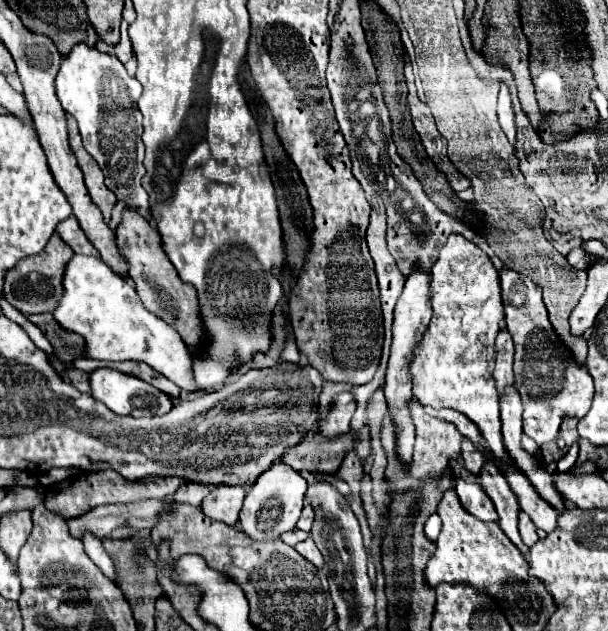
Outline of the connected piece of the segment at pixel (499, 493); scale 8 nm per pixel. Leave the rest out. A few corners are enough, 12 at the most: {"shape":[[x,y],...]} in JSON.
{"shape":[[492,460],[480,470],[480,484],[498,510],[498,524],[530,554],[518,534],[518,500]]}

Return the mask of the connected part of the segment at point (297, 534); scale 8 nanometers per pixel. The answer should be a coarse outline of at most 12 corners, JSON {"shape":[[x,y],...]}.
{"shape":[[292,530],[282,534],[281,540],[296,546],[310,537],[310,532]]}

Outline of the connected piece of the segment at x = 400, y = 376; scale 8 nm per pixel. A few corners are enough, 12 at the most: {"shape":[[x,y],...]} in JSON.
{"shape":[[414,266],[394,310],[384,394],[398,456],[414,450],[412,358],[432,318],[432,274]]}

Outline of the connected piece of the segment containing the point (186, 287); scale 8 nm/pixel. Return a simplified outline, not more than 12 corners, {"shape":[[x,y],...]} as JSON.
{"shape":[[124,206],[116,246],[146,310],[190,350],[202,342],[196,290],[158,230]]}

